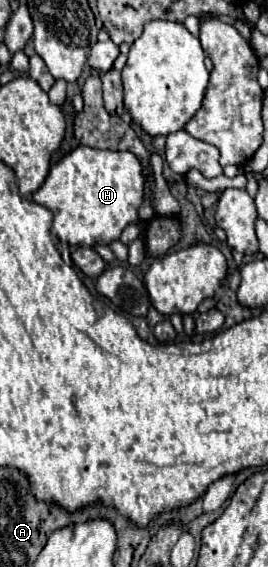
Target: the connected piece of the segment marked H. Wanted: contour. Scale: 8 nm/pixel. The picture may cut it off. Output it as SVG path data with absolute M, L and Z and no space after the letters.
M79 146L61 162L51 166L45 182L33 200L49 208L59 220L53 220L53 234L67 244L111 244L131 222L139 222L137 208L143 198L141 164L131 152L111 152Z

